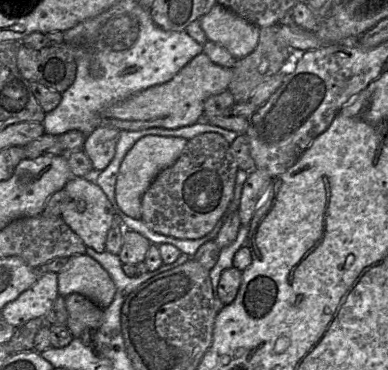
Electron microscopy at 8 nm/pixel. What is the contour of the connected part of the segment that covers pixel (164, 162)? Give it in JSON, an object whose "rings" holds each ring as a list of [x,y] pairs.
{"rings":[[[147,135],[139,139],[122,160],[116,180],[115,198],[121,210],[132,218],[141,218],[141,198],[158,173],[172,165],[184,150],[187,141],[182,137]]]}

